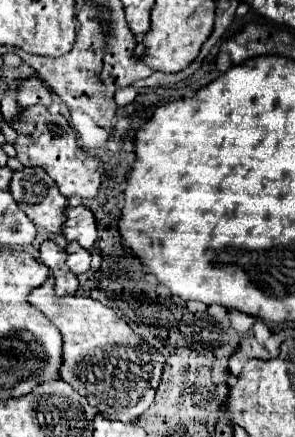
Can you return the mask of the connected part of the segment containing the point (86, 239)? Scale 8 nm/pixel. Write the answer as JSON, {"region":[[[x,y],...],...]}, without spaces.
{"region":[[[76,205],[66,207],[66,221],[62,225],[62,233],[66,241],[78,241],[84,249],[90,249],[96,241],[96,221],[88,207]]]}

